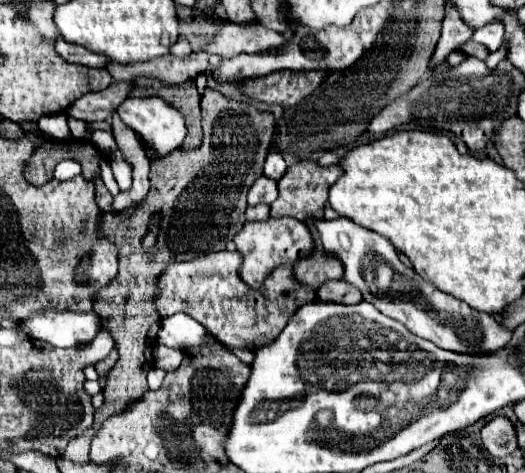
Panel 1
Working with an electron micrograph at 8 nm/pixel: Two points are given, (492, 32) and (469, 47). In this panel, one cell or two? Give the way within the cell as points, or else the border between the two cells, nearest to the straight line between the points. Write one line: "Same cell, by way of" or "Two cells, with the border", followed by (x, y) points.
Two cells, with the border (472, 39), (476, 42), (479, 42), (481, 45), (484, 45), (485, 49), (487, 49), (487, 51), (489, 51), (490, 53)

